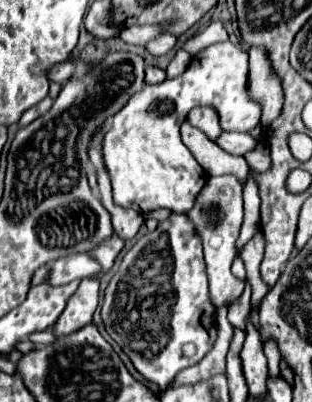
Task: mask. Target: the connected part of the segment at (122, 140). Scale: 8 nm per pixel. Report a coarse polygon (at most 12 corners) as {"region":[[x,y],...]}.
{"region":[[247,51],[197,53],[145,85],[103,139],[115,203],[187,213],[207,175],[181,143],[193,107],[255,129]]}

